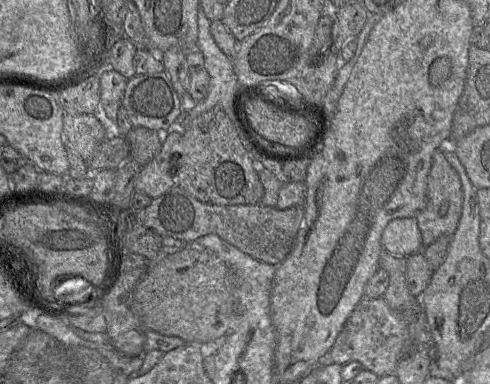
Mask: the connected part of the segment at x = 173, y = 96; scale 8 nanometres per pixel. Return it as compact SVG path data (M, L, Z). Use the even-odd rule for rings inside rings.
M165 71L128 79L121 105L127 111L132 127L145 127L159 133L173 129L184 113L184 103Z

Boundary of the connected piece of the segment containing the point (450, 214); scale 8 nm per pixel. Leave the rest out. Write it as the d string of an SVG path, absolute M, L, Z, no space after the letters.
M439 148L432 155L431 168L427 176L427 202L423 210L415 215L421 233L422 247L425 248L441 236L452 236L461 215L462 192L459 176L447 162Z

